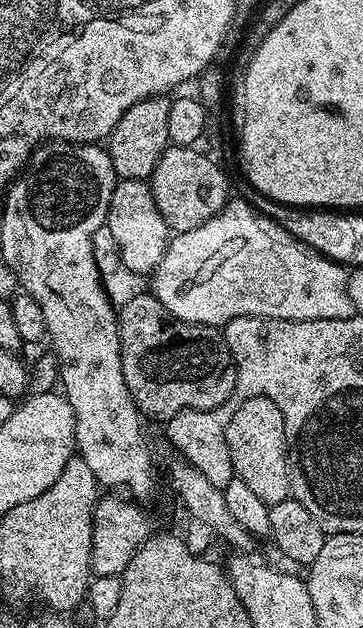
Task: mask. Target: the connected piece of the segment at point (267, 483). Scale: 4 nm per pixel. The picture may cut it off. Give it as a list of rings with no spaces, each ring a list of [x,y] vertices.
[[[255,396],[237,403],[235,416],[231,416],[225,429],[224,449],[235,477],[248,484],[259,500],[274,506],[290,497],[289,445],[285,439],[283,412],[279,412],[279,404],[275,404],[275,400]]]

